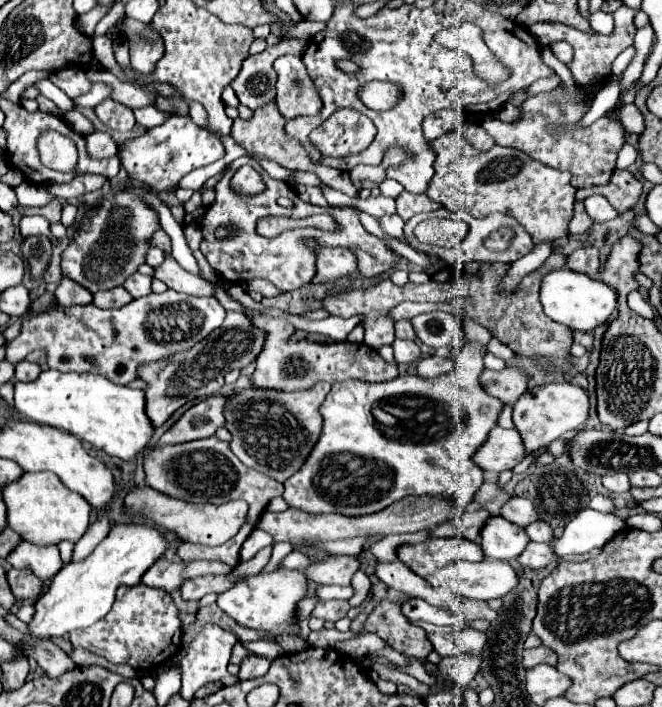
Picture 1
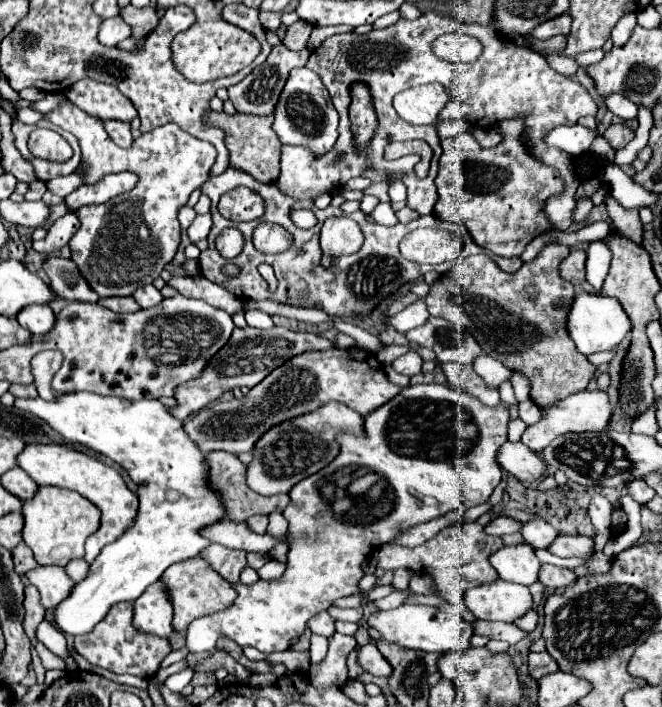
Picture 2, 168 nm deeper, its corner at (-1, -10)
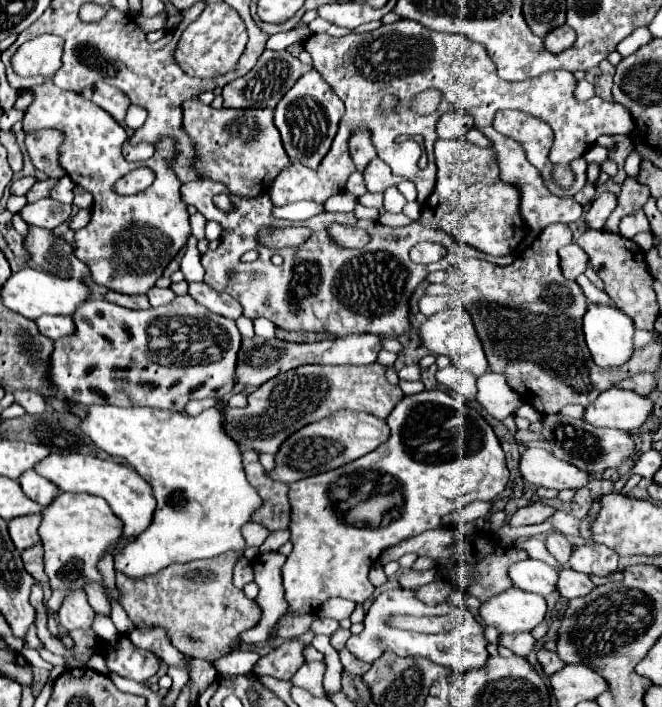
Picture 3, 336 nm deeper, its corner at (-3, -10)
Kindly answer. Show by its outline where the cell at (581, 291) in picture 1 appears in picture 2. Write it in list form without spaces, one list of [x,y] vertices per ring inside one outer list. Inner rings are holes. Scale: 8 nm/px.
[[[580,289],[574,295],[574,301],[572,301],[568,317],[566,317],[566,331],[568,331],[570,339],[574,341],[576,349],[584,355],[590,355],[596,351],[614,349],[624,339],[624,335],[630,331],[630,319],[626,317],[618,299],[586,293],[584,289]]]

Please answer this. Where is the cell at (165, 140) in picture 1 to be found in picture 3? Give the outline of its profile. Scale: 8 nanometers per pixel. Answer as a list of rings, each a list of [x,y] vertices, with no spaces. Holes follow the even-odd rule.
[[[44,83],[30,91],[34,99],[22,119],[24,133],[58,129],[64,135],[64,143],[58,149],[62,169],[76,185],[94,195],[92,219],[84,229],[76,231],[76,255],[88,265],[90,275],[98,285],[126,295],[146,293],[190,237],[186,203],[180,199],[180,181],[170,167],[174,151],[172,139],[162,139],[152,159],[128,163],[120,149],[120,143],[126,141],[126,131],[104,109],[54,83]],[[136,167],[152,169],[156,175],[154,183],[136,195],[116,193],[114,183]]]

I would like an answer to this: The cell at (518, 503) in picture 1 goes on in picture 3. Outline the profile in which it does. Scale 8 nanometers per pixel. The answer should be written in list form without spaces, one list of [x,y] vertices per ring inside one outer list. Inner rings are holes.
[[[560,533],[550,535],[550,537],[546,539],[546,547],[548,547],[548,551],[556,557],[560,569],[570,567],[568,561],[570,561],[570,555],[572,555],[572,545],[568,543],[568,539],[566,539],[564,535],[560,535]]]

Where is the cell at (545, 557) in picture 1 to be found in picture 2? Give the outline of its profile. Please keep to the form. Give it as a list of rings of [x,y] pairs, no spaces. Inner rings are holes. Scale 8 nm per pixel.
[[[542,563],[540,573],[538,573],[538,581],[546,587],[552,587],[552,589],[570,585],[574,579],[576,579],[576,575],[570,569],[562,569],[556,565],[546,565],[546,563]]]

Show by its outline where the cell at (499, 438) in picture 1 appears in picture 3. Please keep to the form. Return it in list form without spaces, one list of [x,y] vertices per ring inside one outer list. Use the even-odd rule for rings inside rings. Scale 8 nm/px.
[[[530,447],[520,459],[522,477],[536,487],[562,489],[582,489],[588,485],[588,471],[574,467],[568,461],[556,459],[544,447]]]

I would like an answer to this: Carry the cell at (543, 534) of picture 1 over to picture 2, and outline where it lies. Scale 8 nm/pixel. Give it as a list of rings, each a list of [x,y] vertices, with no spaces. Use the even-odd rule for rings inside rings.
[[[558,535],[552,545],[548,547],[550,553],[560,555],[560,557],[570,557],[570,555],[586,555],[594,549],[594,541],[584,535]]]

